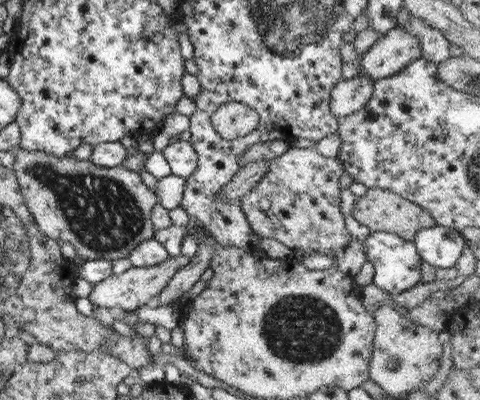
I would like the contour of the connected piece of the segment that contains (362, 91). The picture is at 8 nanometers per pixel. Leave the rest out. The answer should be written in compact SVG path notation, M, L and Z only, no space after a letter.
M363 74L350 79L340 78L330 92L330 113L340 119L362 109L372 94L372 84L374 80Z

